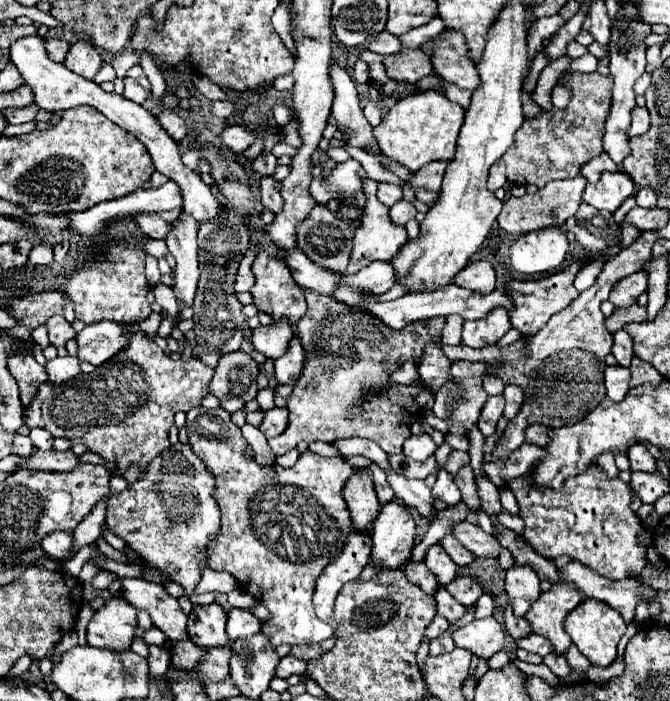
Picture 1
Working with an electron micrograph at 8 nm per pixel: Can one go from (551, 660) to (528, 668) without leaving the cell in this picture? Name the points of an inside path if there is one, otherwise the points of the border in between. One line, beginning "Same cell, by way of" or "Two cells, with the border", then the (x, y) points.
Two cells, with the border (543, 662), (552, 670), (552, 673), (555, 673), (561, 680), (565, 682)

